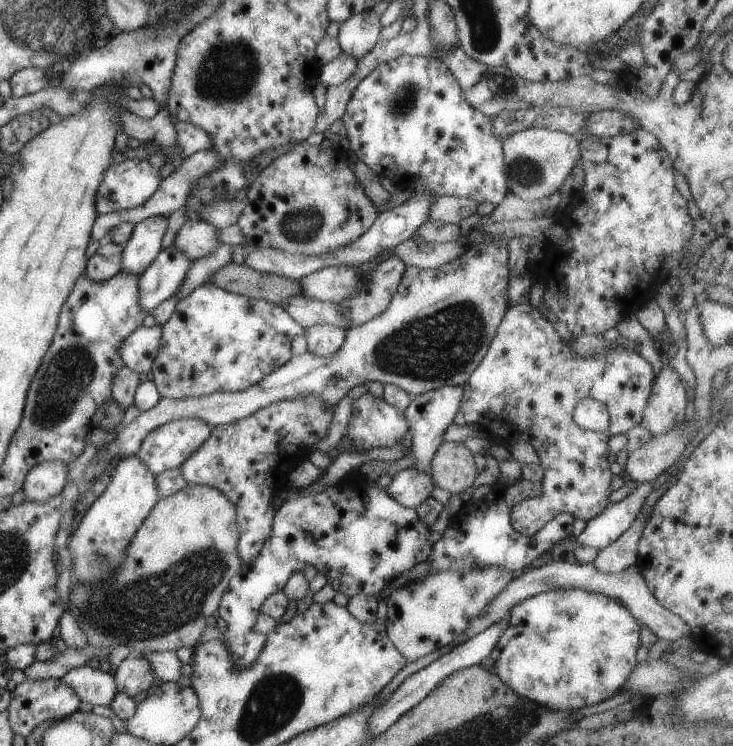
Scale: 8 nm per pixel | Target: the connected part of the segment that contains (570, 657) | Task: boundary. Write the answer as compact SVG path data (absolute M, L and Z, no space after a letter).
M575 587L539 593L513 605L507 620L505 630L489 654L491 672L515 694L552 711L577 711L614 696L637 663L638 620L617 599L601 593Z

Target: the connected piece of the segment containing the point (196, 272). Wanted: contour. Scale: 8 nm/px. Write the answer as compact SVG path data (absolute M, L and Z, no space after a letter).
M219 245L207 256L192 260L191 266L183 279L183 282L174 292L174 297L179 300L185 298L194 288L200 284L207 283L208 278L219 270L224 264L231 262L231 245Z

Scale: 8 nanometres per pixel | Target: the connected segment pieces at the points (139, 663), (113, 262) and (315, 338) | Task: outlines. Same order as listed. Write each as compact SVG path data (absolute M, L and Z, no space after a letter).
M127 656L116 668L113 675L117 692L134 697L148 688L156 680L145 657Z
M107 240L100 242L95 253L86 260L84 275L95 282L111 278L120 271L122 247Z
M330 324L313 325L304 331L307 351L320 357L332 355L341 346L346 333L342 328Z

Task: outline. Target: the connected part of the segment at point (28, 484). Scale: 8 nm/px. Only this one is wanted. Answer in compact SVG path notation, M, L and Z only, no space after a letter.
M43 461L32 466L22 482L24 499L41 502L61 492L67 480L66 465L61 461Z

